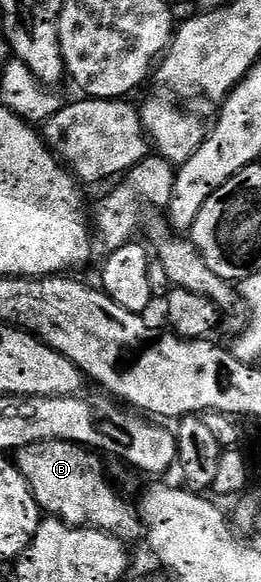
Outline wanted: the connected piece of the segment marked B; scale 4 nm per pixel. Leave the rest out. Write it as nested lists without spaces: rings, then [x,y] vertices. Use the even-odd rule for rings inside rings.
[[[42,441],[17,451],[21,475],[25,475],[44,514],[57,517],[72,527],[90,526],[102,533],[113,533],[127,543],[138,537],[140,540],[144,532],[141,514],[134,504],[119,497],[102,459],[98,452],[85,445],[74,445],[72,441]]]

